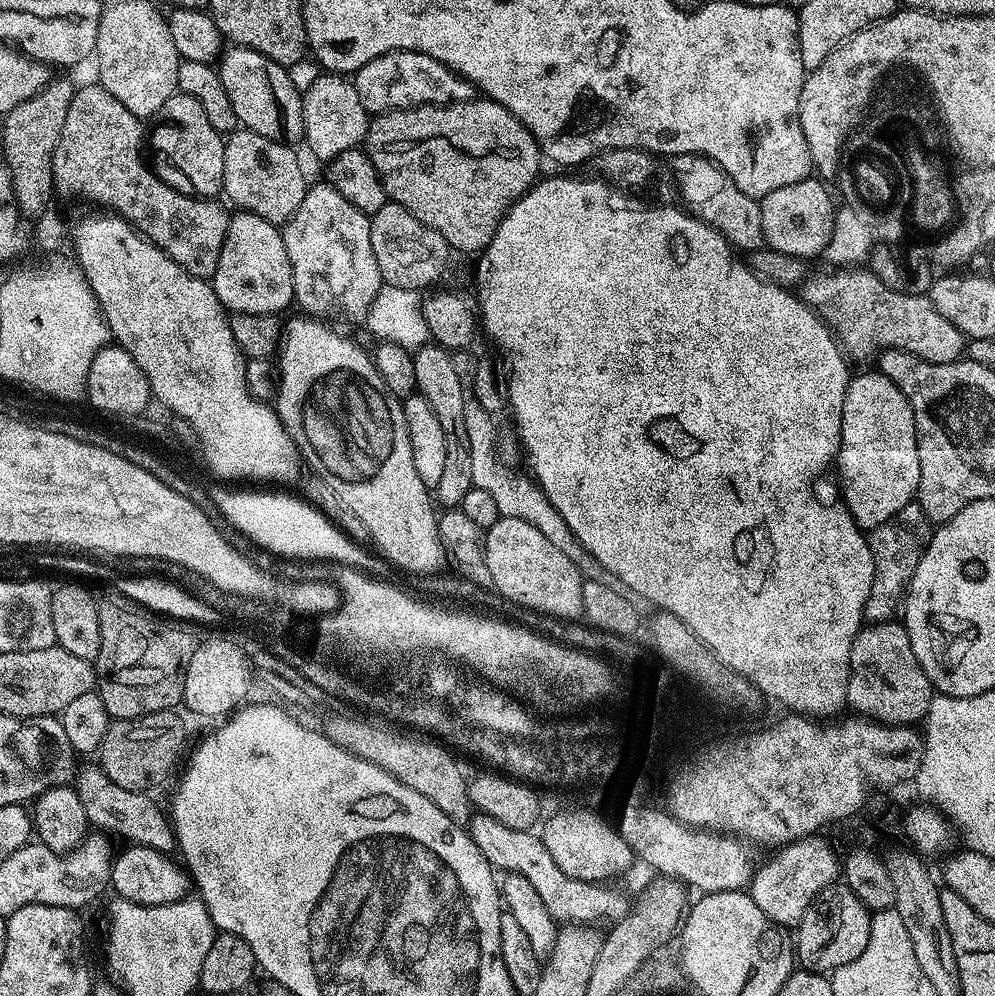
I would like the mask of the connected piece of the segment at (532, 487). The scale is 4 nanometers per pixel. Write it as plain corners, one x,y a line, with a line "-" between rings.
465,399
464,425
468,431
468,441
470,442
472,487
487,490
494,497
494,503
498,505
501,516
522,518
522,522
530,522
530,526
534,526
534,530
540,531
557,550
562,550
562,554
566,554
566,558
570,558
570,562
574,562
574,566
578,566
578,570
585,580
602,582
602,586
607,586
609,590
615,590
621,598
635,601
637,599
636,592
630,590
630,586
626,586
626,582
622,582
618,578
618,574
610,574
610,570
606,570
606,566
602,566
602,562
598,562
598,558
594,558
594,554
590,554
590,550
586,550
586,546
582,546
582,542
578,542
574,530
570,530
570,526
566,526
566,518
562,518
562,514
558,514
558,510
554,510
550,498
546,498
546,494
540,489
539,484
531,479
528,481
522,476
512,474
502,464
496,464
496,446
494,444
496,424
492,420
495,420
493,413
482,410
482,406
477,400

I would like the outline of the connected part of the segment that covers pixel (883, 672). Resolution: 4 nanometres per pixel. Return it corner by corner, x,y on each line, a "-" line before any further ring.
869,623
861,627
850,650
847,707
878,724
916,726
928,714
934,689
910,646
903,623

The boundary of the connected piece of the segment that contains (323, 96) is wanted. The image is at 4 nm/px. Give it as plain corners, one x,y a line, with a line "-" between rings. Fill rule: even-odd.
322,74
302,94
302,118
304,119
303,143
317,156
321,162
333,160
346,150
363,145
364,136
368,133
370,114
362,106
362,98
358,98
358,90
351,79
340,74

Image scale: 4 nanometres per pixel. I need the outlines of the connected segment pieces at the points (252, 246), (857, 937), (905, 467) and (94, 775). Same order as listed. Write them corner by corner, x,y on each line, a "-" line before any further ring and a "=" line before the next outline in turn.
237,211
229,219
222,254
210,277
212,289
229,313
275,316
294,304
294,274
286,255
284,233
277,225
258,218
258,214
=
847,886
823,888
804,911
799,924
795,925
794,956
799,967
805,972
831,974
836,968
854,962
870,942
871,920
873,913
863,904
=
879,370
864,372
861,376
853,375
849,379
842,402
838,484
841,489
844,487
843,507
847,508
856,525
861,530
871,530
877,528
879,524
887,524
888,521
896,519
907,504
913,503
918,486
919,469
914,414
906,394
902,394
900,387
=
98,766
84,768
81,772
79,769
74,776
74,787
82,802
82,810
86,810
86,818
93,829
113,837
121,836
128,840
124,842
129,845
153,848
165,854
171,853
177,847
176,833
172,831
165,809
163,812
151,800
148,792
122,790
122,786
118,786
118,782
110,782
108,775

